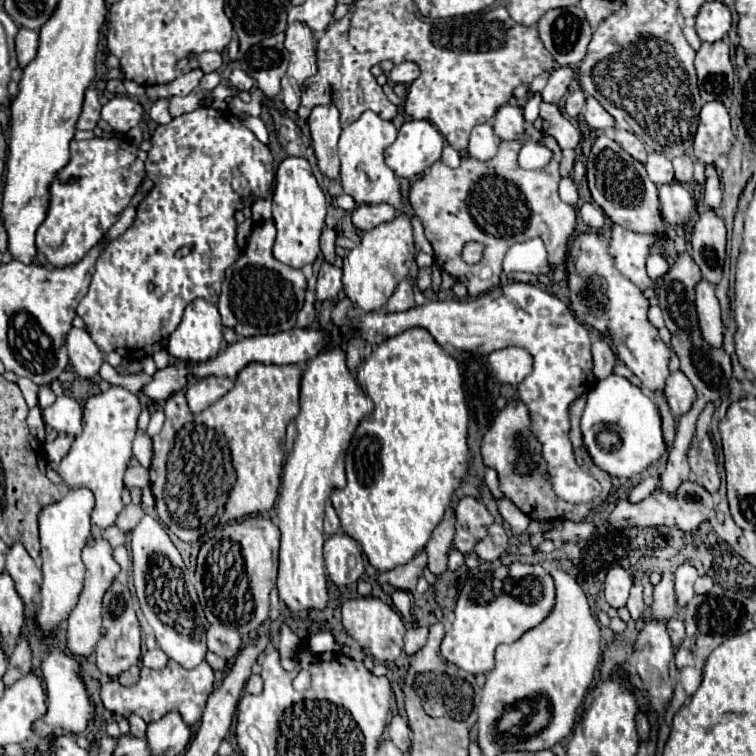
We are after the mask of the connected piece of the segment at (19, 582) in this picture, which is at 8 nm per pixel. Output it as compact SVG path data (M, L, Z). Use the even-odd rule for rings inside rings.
M23 544L11 546L5 566L15 582L15 590L19 592L21 600L29 604L41 590L41 570L35 566Z

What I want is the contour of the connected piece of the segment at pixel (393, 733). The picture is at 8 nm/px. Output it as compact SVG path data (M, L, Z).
M397 714L397 716L393 716L393 720L389 722L387 728L389 728L389 738L393 740L393 744L395 744L399 750L407 752L409 746L411 746L411 730L409 730L407 722Z

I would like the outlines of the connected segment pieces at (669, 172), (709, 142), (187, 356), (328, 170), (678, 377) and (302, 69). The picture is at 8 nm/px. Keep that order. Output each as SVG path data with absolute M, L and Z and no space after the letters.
M651 154L651 156L647 158L645 166L647 166L649 178L651 178L657 186L675 180L675 176L673 176L673 166L671 166L671 162L669 162L663 154Z
M713 100L707 102L699 116L699 128L693 140L697 160L705 164L713 164L721 154L725 154L731 146L733 130L729 124L729 114L723 102Z
M193 300L183 314L179 328L169 336L167 352L179 360L205 362L223 344L223 324L215 304Z
M317 106L309 116L313 150L317 156L317 164L323 176L329 180L339 180L339 156L337 156L337 140L341 134L339 112L335 106Z
M681 370L673 372L667 378L663 394L665 394L667 404L669 404L669 408L673 410L675 416L685 414L691 408L691 402L695 400L695 390L693 390L691 382L687 380L687 376Z
M293 22L285 30L285 48L289 50L289 68L285 78L281 80L281 94L283 104L287 110L297 112L299 108L299 96L301 96L301 84L305 78L313 76L317 72L315 66L315 38L313 32L299 22Z

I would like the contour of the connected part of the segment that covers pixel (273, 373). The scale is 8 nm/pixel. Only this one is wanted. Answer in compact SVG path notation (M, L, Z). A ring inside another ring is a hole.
M251 362L239 372L235 386L219 402L203 410L193 420L187 408L185 394L177 392L167 400L163 430L153 438L151 490L157 500L159 518L177 538L185 542L195 542L217 524L225 524L227 520L267 512L273 508L279 494L283 470L281 442L285 438L287 424L299 414L299 380L301 368L295 364L275 366Z

